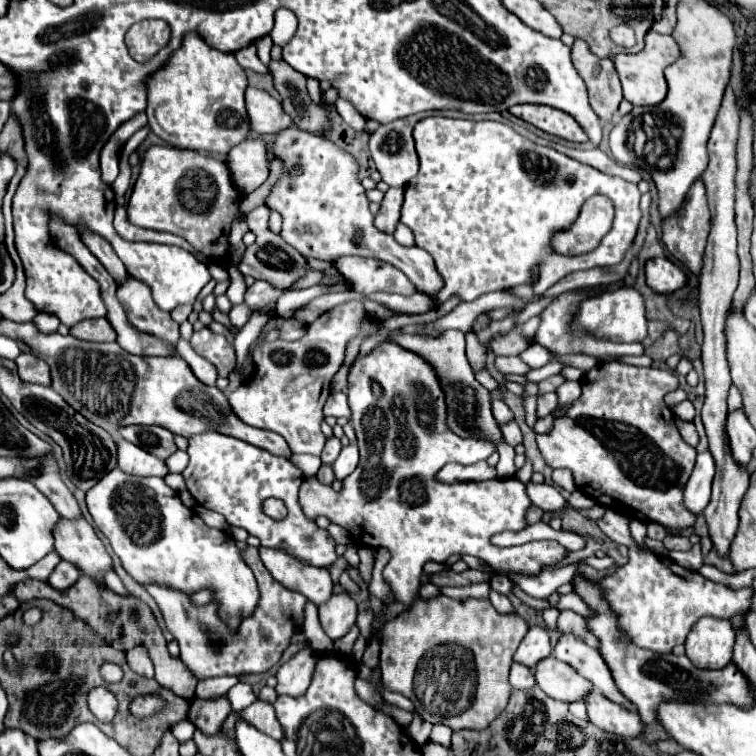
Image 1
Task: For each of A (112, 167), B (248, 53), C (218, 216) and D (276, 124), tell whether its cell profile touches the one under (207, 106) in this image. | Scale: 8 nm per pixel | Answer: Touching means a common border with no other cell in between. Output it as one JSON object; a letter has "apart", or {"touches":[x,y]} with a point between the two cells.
{"A":{"touches":[146,117]},"B":{"touches":[238,62]},"C":{"touches":[189,148]},"D":{"touches":[246,109]}}

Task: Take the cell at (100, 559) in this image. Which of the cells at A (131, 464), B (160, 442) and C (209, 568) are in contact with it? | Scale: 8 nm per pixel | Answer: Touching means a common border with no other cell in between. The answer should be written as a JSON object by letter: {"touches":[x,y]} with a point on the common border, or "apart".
{"A":"apart","B":"apart","C":{"touches":[94,527]}}

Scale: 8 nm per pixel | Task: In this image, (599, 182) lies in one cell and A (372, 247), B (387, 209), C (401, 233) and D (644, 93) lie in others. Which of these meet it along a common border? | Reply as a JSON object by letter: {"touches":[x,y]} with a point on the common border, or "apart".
{"A":{"touches":[434,268]},"B":{"touches":[402,204]},"C":{"touches":[410,230]},"D":"apart"}

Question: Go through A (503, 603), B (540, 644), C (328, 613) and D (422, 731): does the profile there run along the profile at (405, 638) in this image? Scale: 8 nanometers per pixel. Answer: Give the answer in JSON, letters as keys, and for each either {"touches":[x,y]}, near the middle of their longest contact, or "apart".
{"A":{"touches":[497,610]},"B":{"touches":[519,644]},"C":"apart","D":{"touches":[423,719]}}

